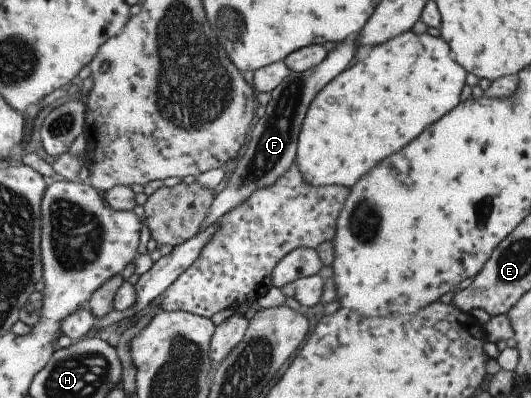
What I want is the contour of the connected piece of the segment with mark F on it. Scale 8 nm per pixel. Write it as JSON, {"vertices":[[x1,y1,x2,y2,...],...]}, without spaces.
{"vertices":[[347,38,345,41,336,43,330,51,326,51,326,57,316,67,312,66,302,72,289,72,282,79,282,83,278,83,270,91,270,102,265,106,264,115,256,121,242,157,236,161,236,167,226,181,224,189,214,197,198,233,204,231,208,225,212,225,226,211,244,203,252,191,256,191,258,187,272,185,282,173,286,173,295,161,298,132,309,103,322,87,348,67,348,63,351,64,358,57,362,57,362,53,364,51,358,43,353,38]]}

